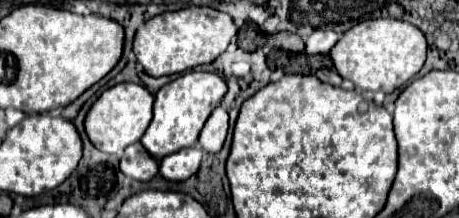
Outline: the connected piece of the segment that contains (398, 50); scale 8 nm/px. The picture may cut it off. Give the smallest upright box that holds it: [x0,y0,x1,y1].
[330,19,426,93]

